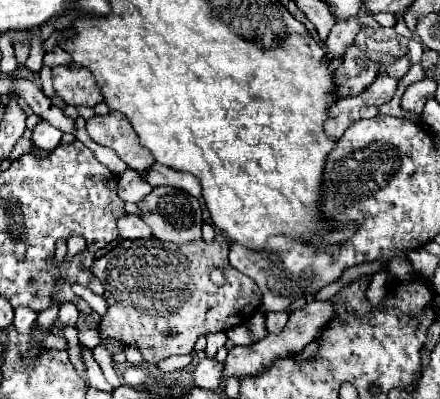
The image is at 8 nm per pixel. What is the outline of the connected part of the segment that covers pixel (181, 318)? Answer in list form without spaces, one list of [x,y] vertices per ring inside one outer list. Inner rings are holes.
[[[216,236],[212,244],[196,240],[180,248],[168,248],[156,238],[122,240],[92,264],[92,274],[104,284],[102,296],[108,302],[100,334],[140,348],[146,362],[156,364],[170,356],[190,354],[200,334],[224,332],[244,324],[258,310],[262,292],[254,280],[228,264],[228,248],[230,242],[224,236]],[[214,268],[222,268],[226,284],[218,286],[210,280]],[[168,328],[178,334],[166,338]]]

